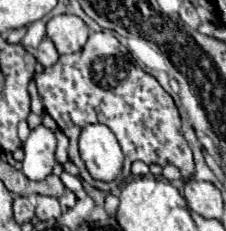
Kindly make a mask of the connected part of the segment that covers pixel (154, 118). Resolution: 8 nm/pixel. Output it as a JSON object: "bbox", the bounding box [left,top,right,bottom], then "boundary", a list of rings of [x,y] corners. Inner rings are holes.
{"bbox":[34,31,194,191],"boundary":[[[108,31],[92,33],[80,53],[62,55],[52,67],[34,73],[34,79],[46,113],[68,135],[70,161],[80,169],[80,177],[92,187],[100,191],[114,191],[130,175],[130,165],[136,159],[144,161],[146,165],[156,163],[162,167],[170,163],[180,169],[182,177],[186,179],[192,177],[194,173],[192,151],[186,139],[182,137],[180,131],[182,121],[172,97],[160,87],[160,83],[152,75],[144,73],[140,67],[132,63],[132,57],[128,55],[126,47],[122,47],[112,33]],[[88,123],[110,125],[112,133],[122,145],[124,167],[120,177],[110,183],[96,181],[82,163],[78,139],[80,129]]]}

